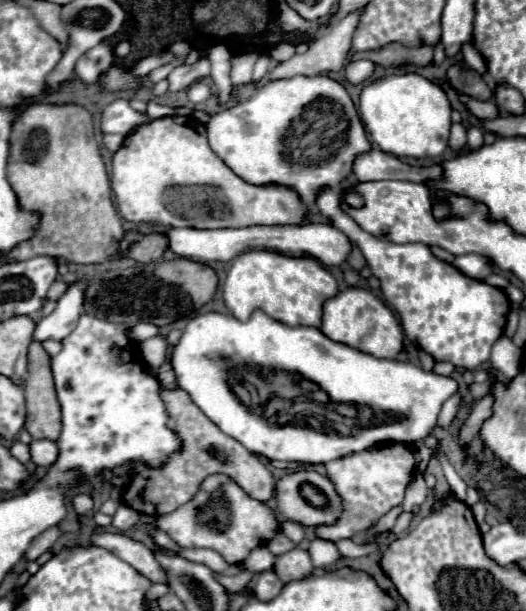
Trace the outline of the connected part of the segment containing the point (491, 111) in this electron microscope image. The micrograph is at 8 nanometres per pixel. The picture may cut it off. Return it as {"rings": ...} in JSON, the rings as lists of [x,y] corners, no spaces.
{"rings":[[[459,94],[459,98],[461,98],[461,102],[467,104],[471,114],[475,114],[477,118],[497,118],[499,116],[499,108],[491,100],[489,102],[481,102],[481,100],[473,100],[473,98],[465,96],[465,94]]]}

